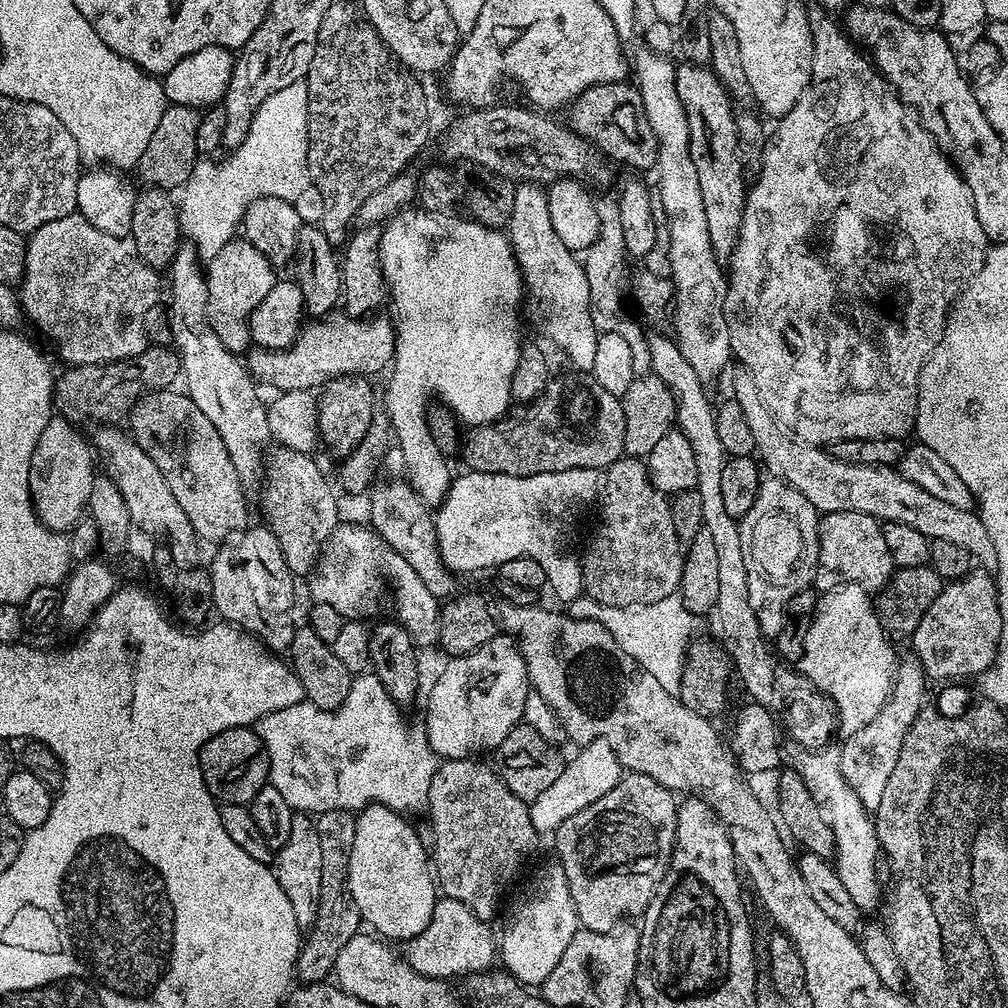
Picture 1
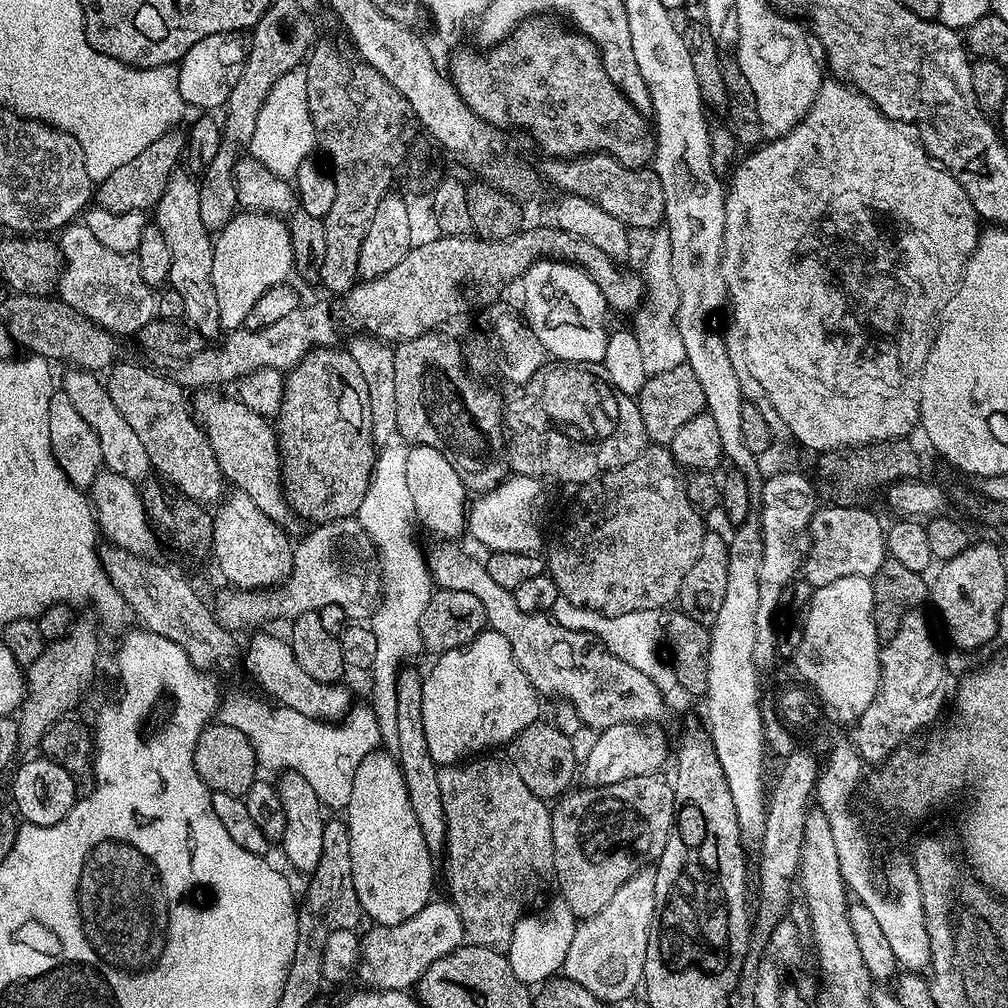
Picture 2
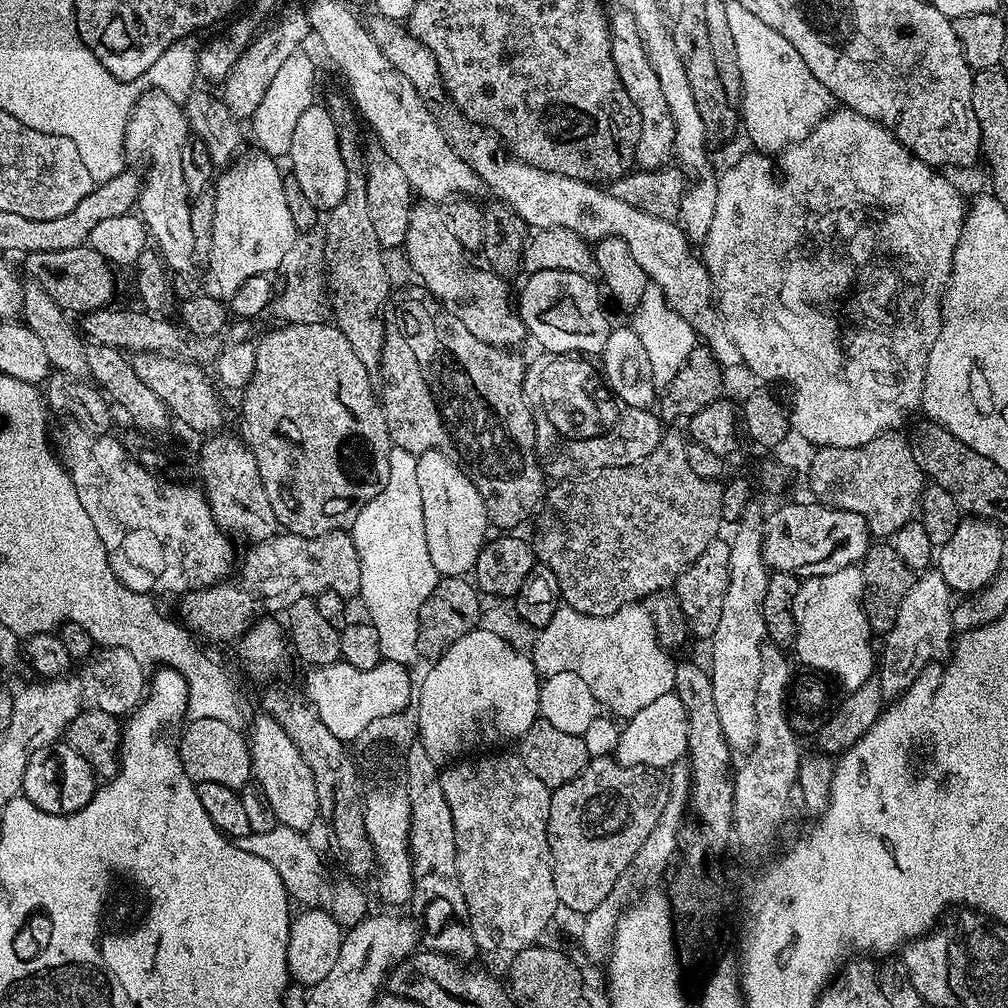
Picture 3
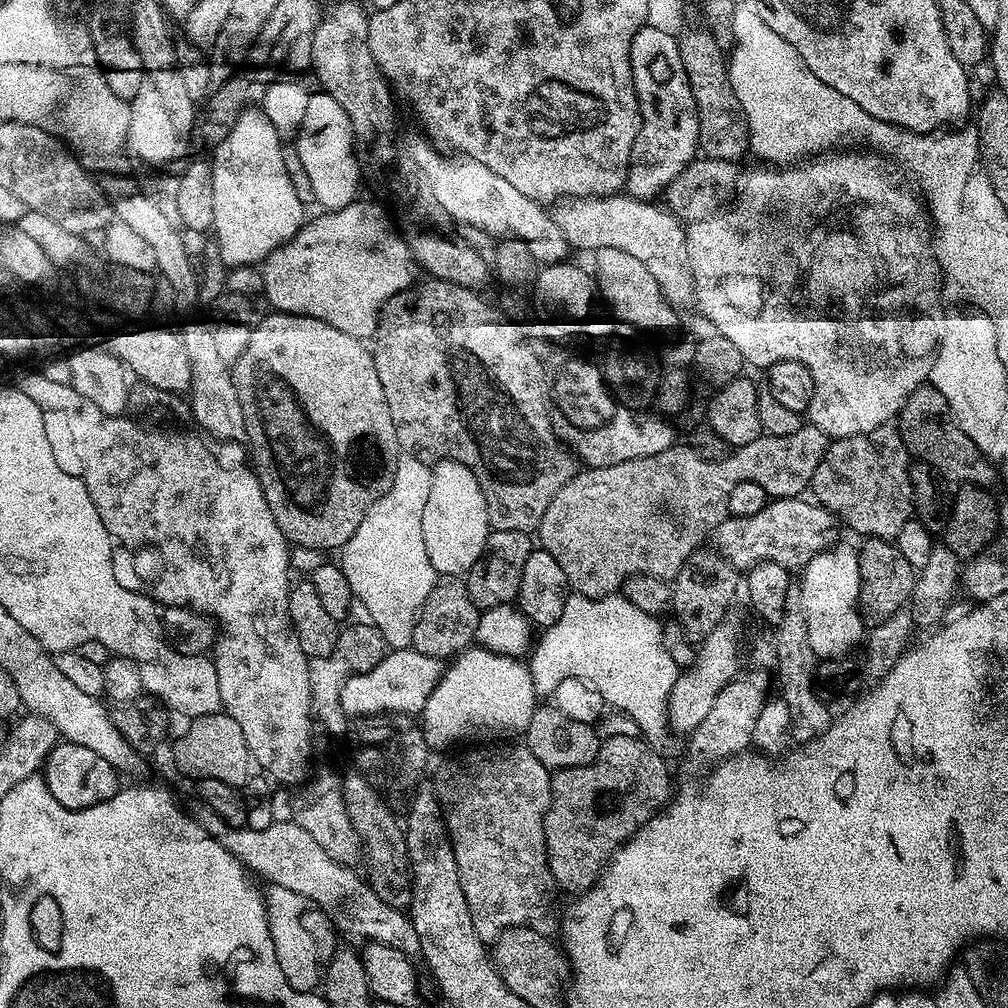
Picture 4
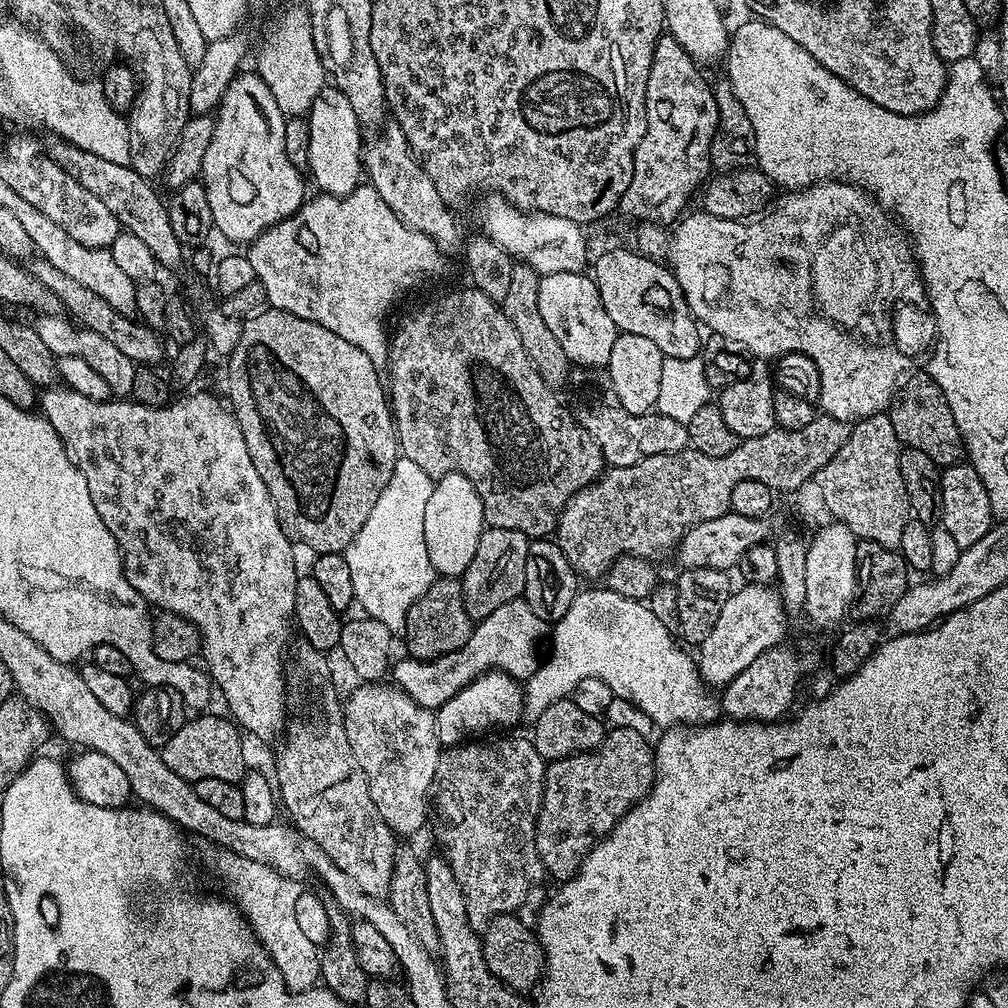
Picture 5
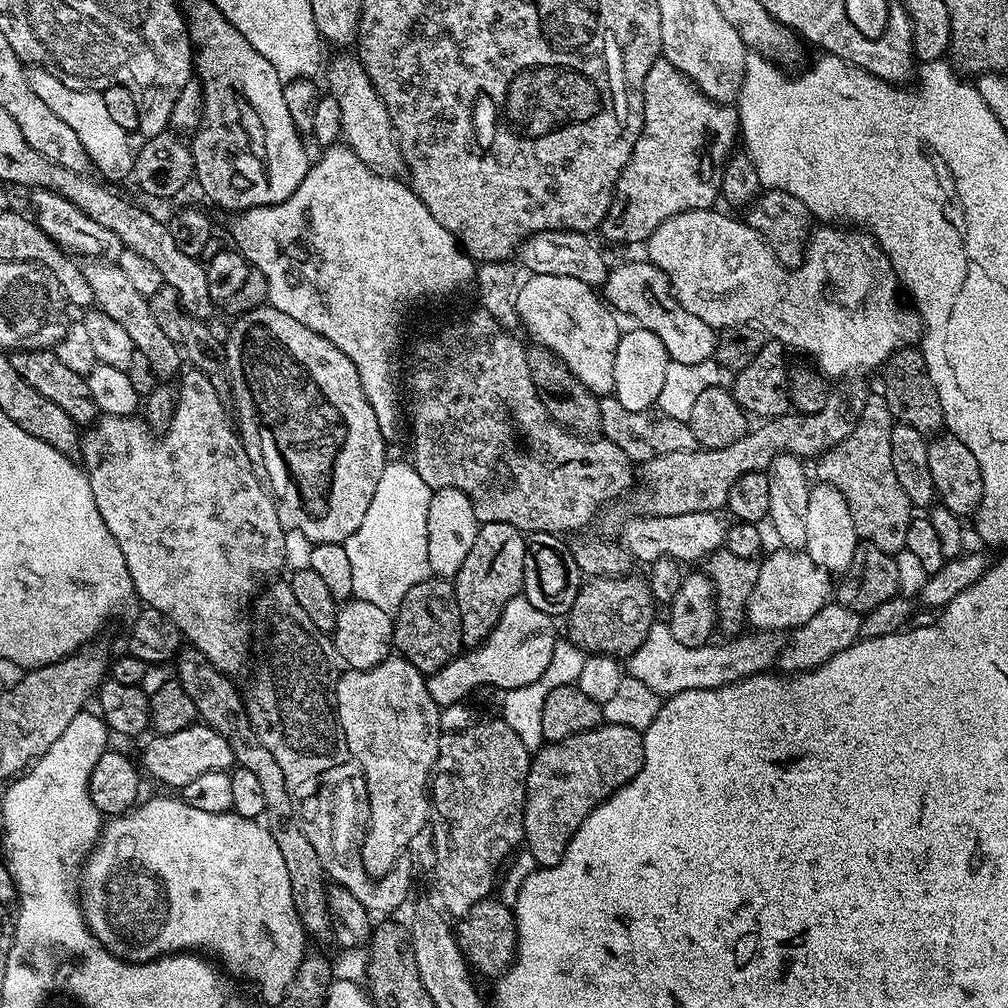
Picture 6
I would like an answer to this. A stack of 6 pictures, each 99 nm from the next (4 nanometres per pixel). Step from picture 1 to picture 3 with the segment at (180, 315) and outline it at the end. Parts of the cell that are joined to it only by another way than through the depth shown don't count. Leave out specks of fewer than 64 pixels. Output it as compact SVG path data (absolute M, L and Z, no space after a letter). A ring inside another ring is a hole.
M144 90L141 91L139 98L136 100L136 104L132 108L132 113L128 116L126 122L126 130L124 131L124 155L133 165L141 166L140 164L148 164L148 169L143 169L142 172L142 183L140 186L140 198L138 201L138 215L144 224L148 228L148 235L151 243L158 249L158 255L161 260L164 261L165 265L173 273L176 272L188 272L194 265L196 255L194 254L194 233L190 227L190 210L192 209L192 200L189 197L188 191L186 190L186 178L182 178L182 146L186 146L186 142L190 139L190 131L188 127L188 120L182 111L181 105L175 100L171 100L168 95L159 90Z

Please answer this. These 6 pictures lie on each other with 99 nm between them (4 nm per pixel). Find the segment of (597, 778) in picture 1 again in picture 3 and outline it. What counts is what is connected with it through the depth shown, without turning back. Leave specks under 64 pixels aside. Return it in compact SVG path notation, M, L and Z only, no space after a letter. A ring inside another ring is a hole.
M675 691L662 694L662 698L650 702L650 706L642 706L638 714L627 717L625 724L620 728L620 740L614 751L615 759L620 763L668 770L685 759L688 750L688 715L686 706L682 706Z

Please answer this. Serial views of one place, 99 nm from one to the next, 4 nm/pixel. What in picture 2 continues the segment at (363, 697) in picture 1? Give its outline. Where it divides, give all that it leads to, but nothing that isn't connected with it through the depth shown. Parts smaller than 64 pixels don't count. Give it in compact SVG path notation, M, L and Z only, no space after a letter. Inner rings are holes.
M225 695L218 705L219 723L234 726L234 730L242 730L242 734L246 734L250 746L254 746L256 763L263 771L265 768L268 772L276 772L275 774L283 773L285 770L297 772L299 776L306 778L310 790L314 790L314 794L318 796L325 809L347 809L350 802L350 786L354 782L354 770L358 770L358 762L362 762L362 758L366 758L366 754L377 751L382 744L380 727L371 707L353 707L343 719L332 723L315 720L306 714L298 714L298 710L293 708L273 706L264 698L259 699L254 700L250 696L244 698Z

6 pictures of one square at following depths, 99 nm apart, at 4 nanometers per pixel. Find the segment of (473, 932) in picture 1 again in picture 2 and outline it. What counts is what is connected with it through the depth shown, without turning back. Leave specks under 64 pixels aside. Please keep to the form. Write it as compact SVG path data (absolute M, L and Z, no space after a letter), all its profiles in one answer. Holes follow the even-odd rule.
M439 898L429 900L425 908L418 910L414 918L406 918L406 922L398 922L396 926L377 924L369 929L360 941L358 976L360 972L369 989L389 992L411 989L430 962L450 954L466 940L459 910L447 899Z

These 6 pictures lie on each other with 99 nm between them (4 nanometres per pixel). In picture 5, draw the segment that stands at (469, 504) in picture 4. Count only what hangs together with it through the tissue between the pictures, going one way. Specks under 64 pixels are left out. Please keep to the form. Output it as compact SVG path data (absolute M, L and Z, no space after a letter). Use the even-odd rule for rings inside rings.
M450 473L433 483L430 502L426 502L424 537L426 554L430 554L432 569L437 574L444 578L463 577L470 558L474 558L474 550L478 550L478 538L485 527L482 498L469 478Z

